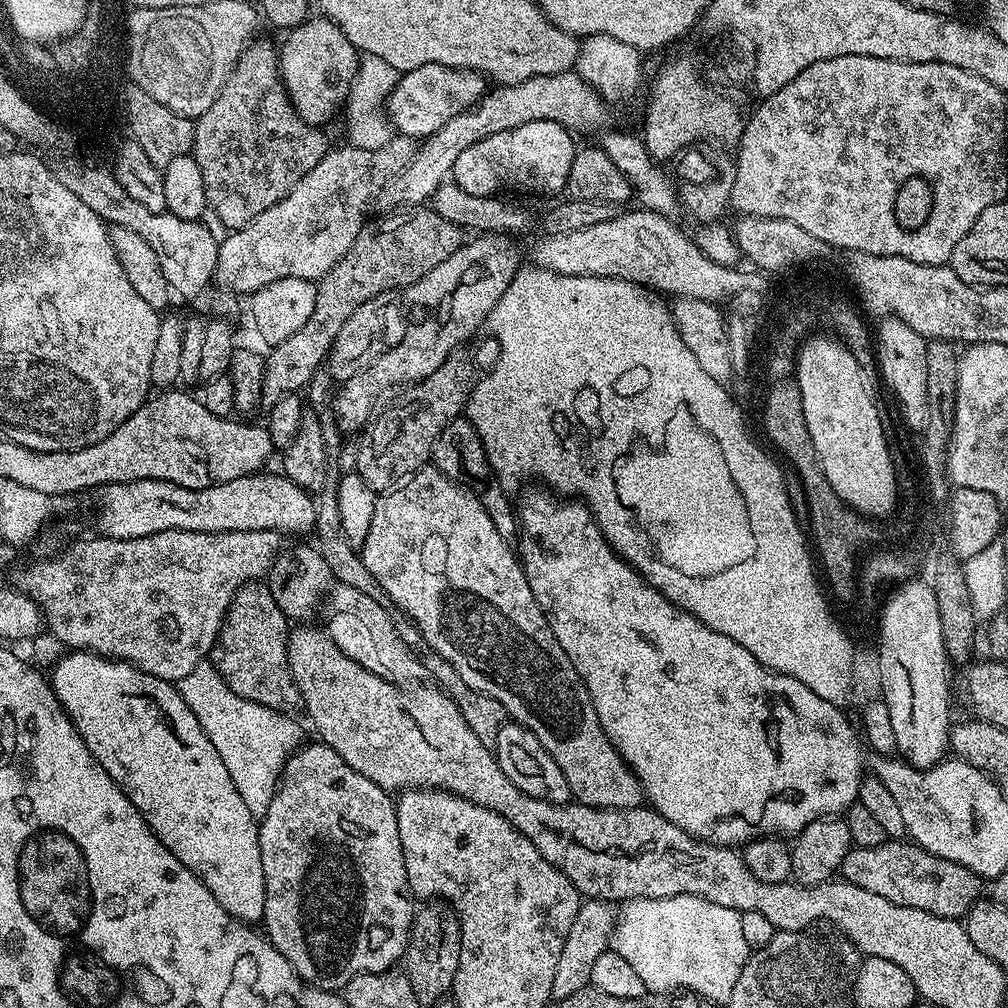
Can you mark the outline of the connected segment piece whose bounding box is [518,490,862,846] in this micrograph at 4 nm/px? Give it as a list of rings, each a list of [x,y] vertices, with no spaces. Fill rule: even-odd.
[[[548,490],[540,491],[544,492],[526,493],[524,505],[521,508],[519,505],[518,508],[522,517],[518,528],[519,536],[521,535],[518,555],[524,566],[526,582],[530,582],[530,590],[534,590],[538,606],[542,606],[548,615],[548,625],[554,630],[554,638],[558,638],[558,646],[566,650],[566,658],[570,658],[574,670],[578,670],[606,738],[610,738],[620,757],[632,767],[632,773],[642,782],[647,803],[658,814],[662,814],[662,818],[686,830],[686,834],[708,844],[721,846],[743,846],[749,840],[757,839],[762,830],[776,830],[772,828],[780,828],[781,837],[792,838],[804,829],[805,824],[821,817],[832,818],[847,813],[849,806],[857,803],[860,794],[862,760],[857,748],[857,744],[860,744],[857,729],[854,724],[852,729],[851,722],[840,713],[841,705],[826,698],[818,698],[810,686],[802,686],[802,682],[794,678],[765,668],[758,662],[758,658],[754,658],[754,654],[746,650],[746,646],[734,642],[734,638],[726,638],[726,634],[718,634],[718,630],[710,630],[710,626],[668,601],[658,589],[644,581],[632,565],[617,556],[600,527],[593,522],[592,511],[587,504],[576,498],[562,502],[559,495]]]

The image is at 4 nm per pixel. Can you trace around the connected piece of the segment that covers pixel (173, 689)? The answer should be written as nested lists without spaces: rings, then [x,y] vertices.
[[[75,650],[60,656],[52,665],[50,685],[89,754],[128,795],[130,802],[134,802],[140,817],[150,825],[162,846],[204,883],[222,910],[244,924],[259,925],[266,906],[266,882],[258,846],[257,817],[246,810],[246,802],[242,802],[242,794],[238,794],[226,762],[218,758],[214,742],[210,742],[198,718],[194,718],[194,710],[186,706],[179,687],[171,680],[154,678],[154,674],[146,674],[122,660]]]

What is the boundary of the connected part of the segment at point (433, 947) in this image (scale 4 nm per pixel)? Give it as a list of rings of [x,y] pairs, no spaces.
[[[447,902],[421,903],[412,918],[402,961],[410,987],[414,990],[414,998],[418,998],[420,1005],[435,1005],[436,1001],[445,999],[451,993],[452,983],[458,974],[459,957],[460,920],[456,911]]]

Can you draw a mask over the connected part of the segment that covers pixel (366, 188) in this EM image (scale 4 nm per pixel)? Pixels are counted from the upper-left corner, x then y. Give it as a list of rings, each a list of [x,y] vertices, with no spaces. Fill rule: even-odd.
[[[399,134],[389,137],[386,146],[378,148],[358,148],[349,144],[342,146],[336,150],[329,149],[286,198],[258,214],[245,227],[233,229],[228,234],[220,244],[216,263],[215,283],[221,289],[248,296],[262,286],[286,277],[319,281],[349,252],[350,246],[360,236],[360,229],[365,225],[364,218],[370,204],[374,204],[379,199],[381,190],[410,164],[417,150],[413,137]]]

